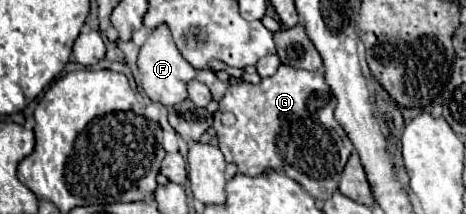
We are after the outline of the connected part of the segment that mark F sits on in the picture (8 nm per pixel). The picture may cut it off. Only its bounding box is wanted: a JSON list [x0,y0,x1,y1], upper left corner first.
[139,24,197,106]

